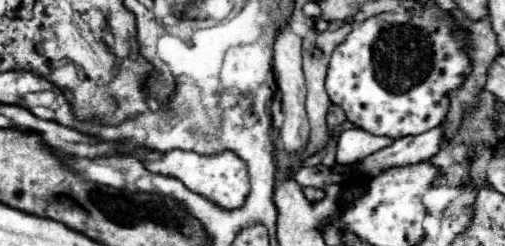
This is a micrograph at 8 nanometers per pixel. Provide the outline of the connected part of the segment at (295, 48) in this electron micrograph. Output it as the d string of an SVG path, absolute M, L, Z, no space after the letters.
M288 24L282 30L278 30L274 38L274 74L282 96L282 112L284 112L284 126L280 128L280 144L288 152L298 152L308 142L310 126L304 110L306 86L304 86L304 74L302 74L302 38L294 34Z

